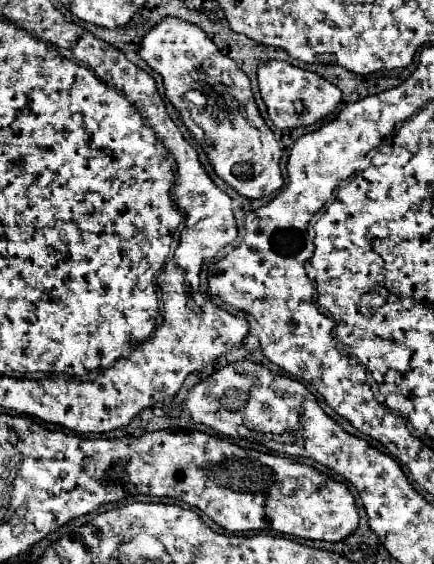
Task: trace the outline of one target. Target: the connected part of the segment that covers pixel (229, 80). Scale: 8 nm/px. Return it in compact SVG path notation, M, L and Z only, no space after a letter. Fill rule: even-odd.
M164 18L144 36L138 56L164 78L168 100L180 112L188 130L208 154L212 168L226 184L246 198L268 196L284 184L278 166L282 152L272 130L258 112L248 76L232 58L218 50L204 30L180 18ZM188 90L202 92L208 106L212 106L212 112L188 102L184 98Z

